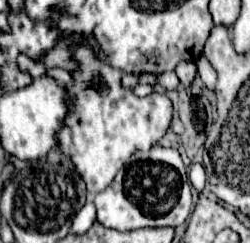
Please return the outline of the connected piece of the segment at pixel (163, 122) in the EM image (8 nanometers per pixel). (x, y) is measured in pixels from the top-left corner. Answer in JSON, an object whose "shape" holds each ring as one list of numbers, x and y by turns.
{"shape":[[85,41,73,45,71,51,79,61,79,69,73,73,75,81,67,85,75,107,65,119,65,127,57,133,57,143,75,163,79,175,87,183,87,191,99,193,113,181,125,159,135,151,149,151,165,135,171,125,173,107,171,101,159,93,151,93,143,99,135,97,131,89,121,85,123,71,101,61]]}

